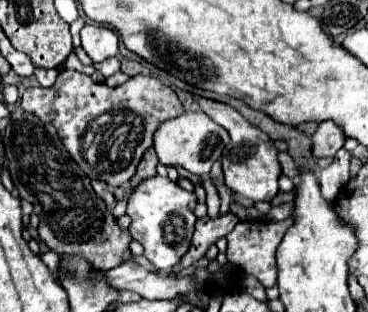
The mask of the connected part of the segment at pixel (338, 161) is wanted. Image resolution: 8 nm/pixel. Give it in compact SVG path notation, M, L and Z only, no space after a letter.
M340 148L336 152L332 164L318 173L321 194L326 202L332 202L338 196L340 188L344 186L344 182L350 178L348 164L350 164L350 152Z

